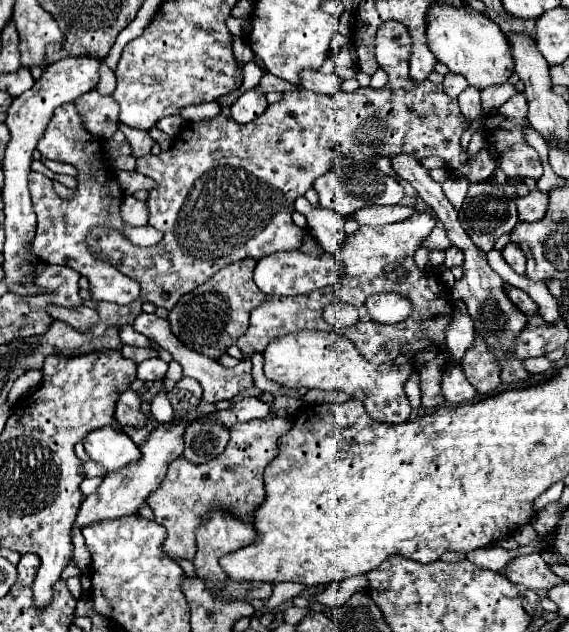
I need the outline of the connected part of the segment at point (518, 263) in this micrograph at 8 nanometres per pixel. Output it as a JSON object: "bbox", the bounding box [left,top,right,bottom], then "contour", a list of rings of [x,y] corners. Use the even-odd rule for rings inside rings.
{"bbox":[503,243,527,275],"contour":[[[507,243],[505,249],[503,249],[503,257],[505,257],[507,265],[509,265],[515,273],[519,273],[519,275],[525,273],[525,261],[527,261],[527,259],[525,259],[523,249],[521,249],[517,243]]]}

